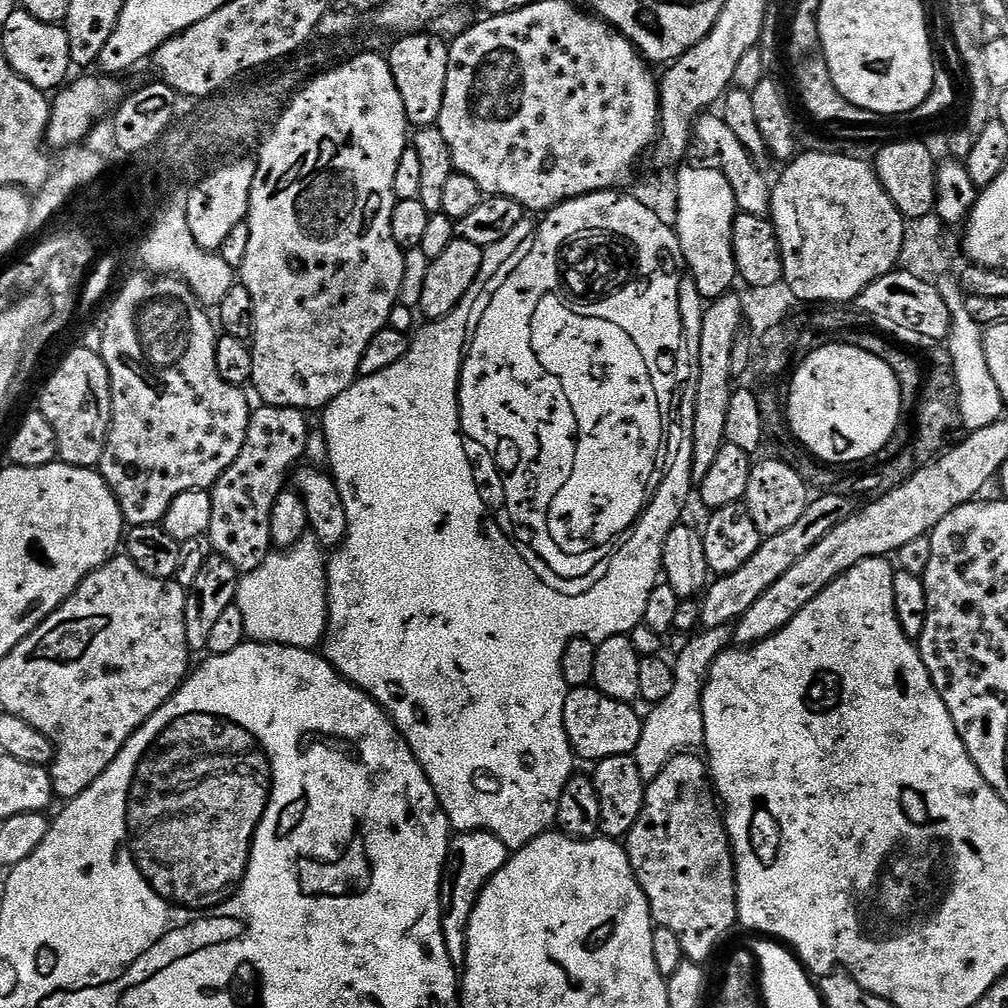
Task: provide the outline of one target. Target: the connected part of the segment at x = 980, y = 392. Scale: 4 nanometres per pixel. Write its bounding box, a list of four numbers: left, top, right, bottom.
[935,278,1006,429]

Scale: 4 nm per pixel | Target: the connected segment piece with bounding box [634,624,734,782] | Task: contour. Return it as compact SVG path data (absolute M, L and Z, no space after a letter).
M733 625L714 626L697 631L692 640L672 664L674 670L674 690L662 702L651 705L649 716L643 717L642 738L638 738L635 758L638 762L638 774L642 774L645 782L658 778L662 774L662 766L670 762L670 758L680 753L699 749L704 743L704 715L702 714L702 698L704 683L708 680L708 672L712 664L723 652L729 651L734 640Z

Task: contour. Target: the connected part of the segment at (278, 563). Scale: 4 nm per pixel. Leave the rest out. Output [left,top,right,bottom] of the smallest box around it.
[235,538,328,650]

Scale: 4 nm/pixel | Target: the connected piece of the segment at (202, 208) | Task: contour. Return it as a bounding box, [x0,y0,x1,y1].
[183,159,255,252]

